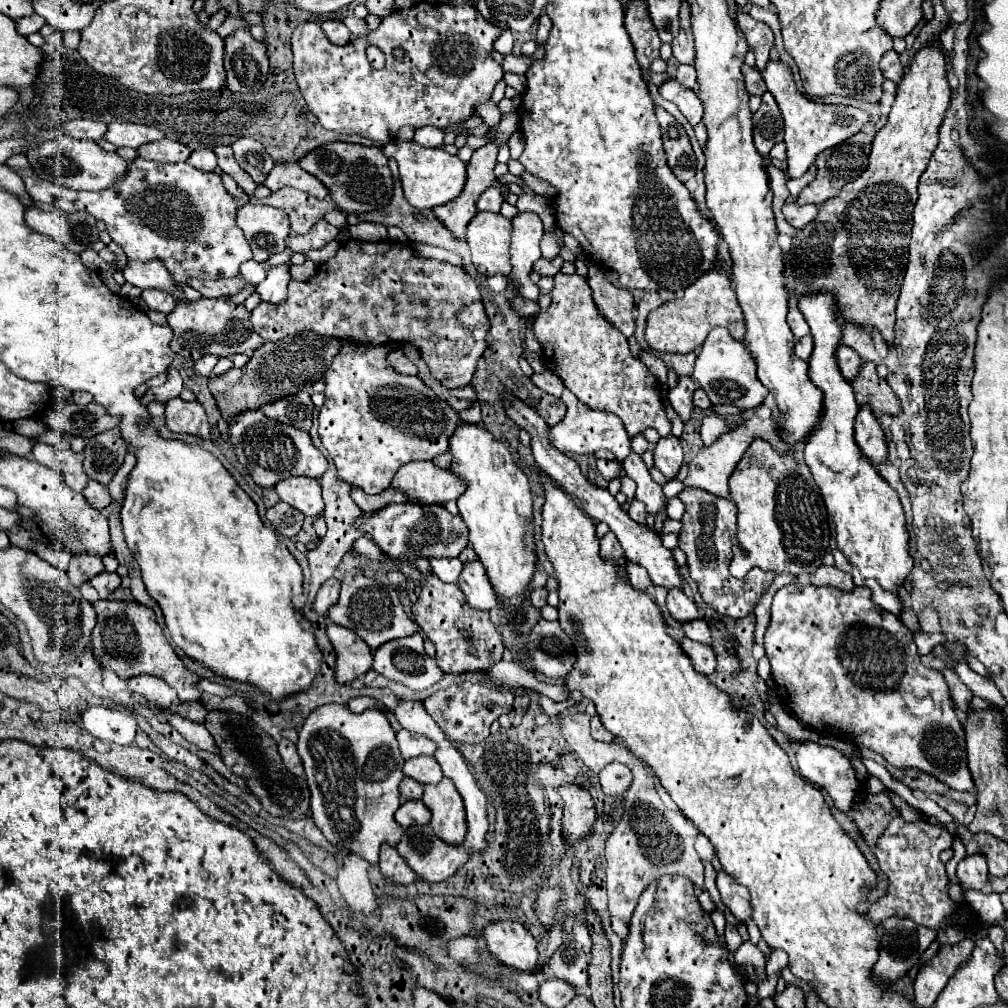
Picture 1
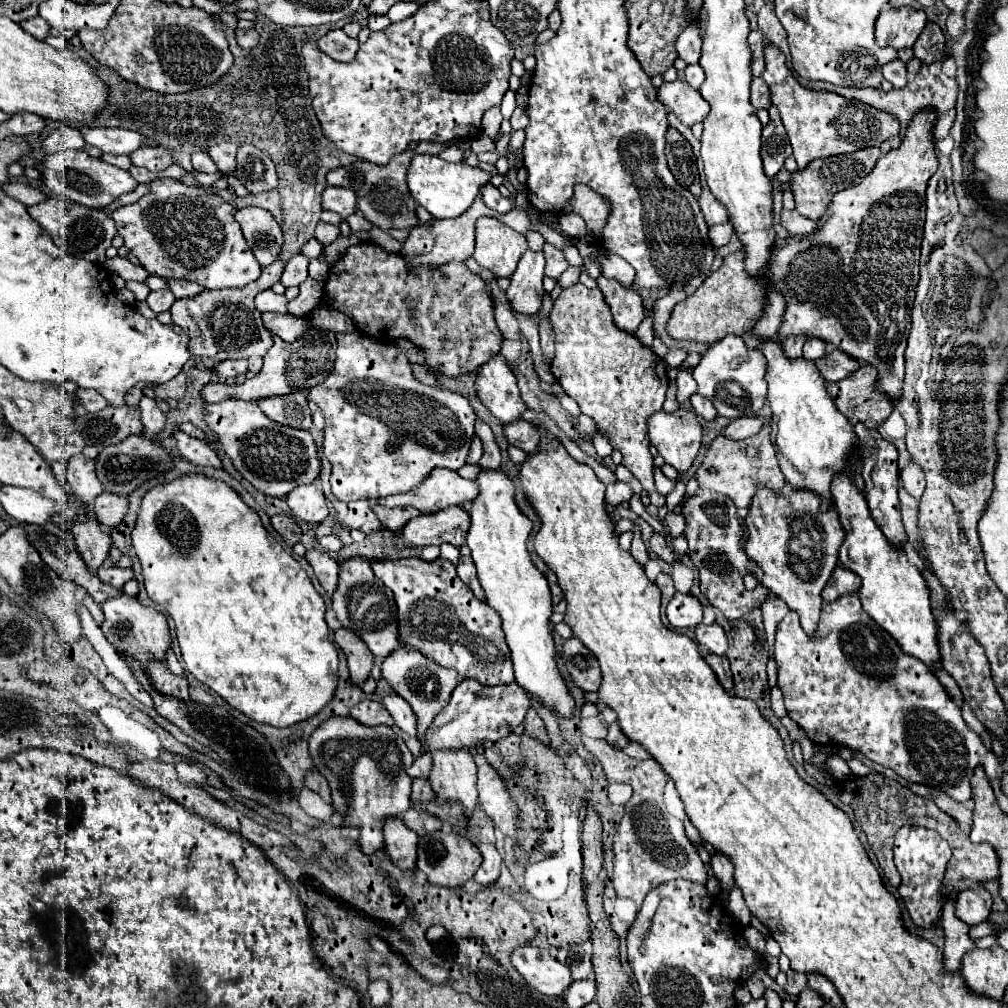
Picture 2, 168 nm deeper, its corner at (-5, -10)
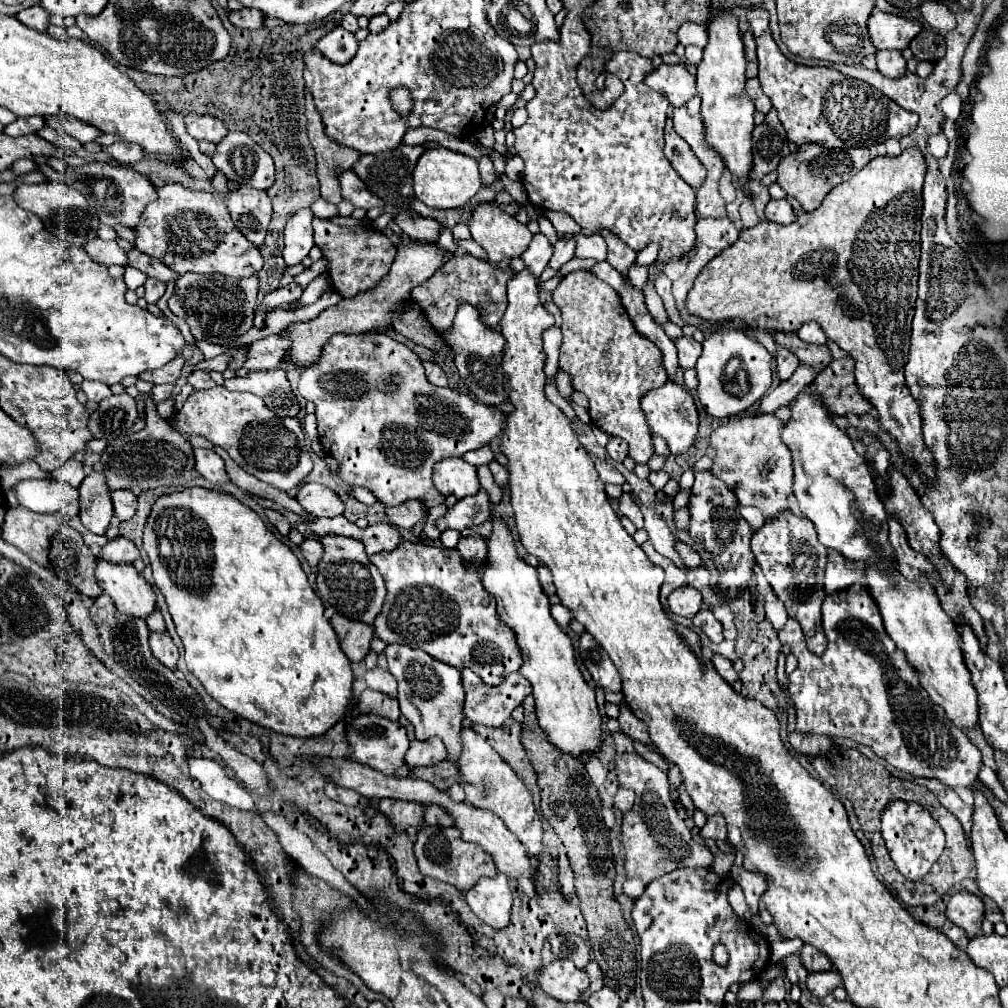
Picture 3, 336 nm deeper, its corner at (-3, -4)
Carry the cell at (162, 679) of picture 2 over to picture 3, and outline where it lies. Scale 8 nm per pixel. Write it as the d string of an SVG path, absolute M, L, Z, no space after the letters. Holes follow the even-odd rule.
M167 630L163 632L151 632L149 634L149 646L151 646L151 652L153 656L165 664L167 668L175 670L177 668L177 658L179 658L179 652L177 652L177 646L173 644L171 636Z

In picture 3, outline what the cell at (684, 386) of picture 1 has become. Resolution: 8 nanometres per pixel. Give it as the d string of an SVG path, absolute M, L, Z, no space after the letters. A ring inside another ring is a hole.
M679 336L673 340L675 348L677 348L677 354L679 354L679 366L683 368L691 368L695 366L699 354L701 354L701 344L693 338L693 336Z

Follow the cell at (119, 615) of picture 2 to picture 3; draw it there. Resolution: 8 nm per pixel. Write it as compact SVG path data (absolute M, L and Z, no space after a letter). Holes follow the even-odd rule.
M97 558L95 576L103 592L115 600L119 612L147 618L151 608L155 608L155 592L133 564L113 564Z

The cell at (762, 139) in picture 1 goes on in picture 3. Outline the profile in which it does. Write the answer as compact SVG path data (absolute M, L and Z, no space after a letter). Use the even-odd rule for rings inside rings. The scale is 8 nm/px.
M771 110L765 116L765 122L753 128L753 172L759 176L773 172L787 152L789 140L785 128L777 118L777 112Z

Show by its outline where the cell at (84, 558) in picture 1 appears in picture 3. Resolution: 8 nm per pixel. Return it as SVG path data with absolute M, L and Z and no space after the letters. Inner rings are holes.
M91 472L85 476L81 484L79 498L79 518L93 534L105 534L109 520L113 516L111 490L107 480L99 472Z

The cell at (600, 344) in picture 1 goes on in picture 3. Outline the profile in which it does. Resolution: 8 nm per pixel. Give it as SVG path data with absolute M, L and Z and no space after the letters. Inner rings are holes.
M575 270L567 274L553 290L553 302L561 310L563 318L559 366L571 374L573 388L587 396L589 416L595 426L609 436L627 440L629 456L637 464L647 464L655 450L639 396L665 384L667 370L663 366L663 352L655 346L655 342L635 330L619 294L589 270Z

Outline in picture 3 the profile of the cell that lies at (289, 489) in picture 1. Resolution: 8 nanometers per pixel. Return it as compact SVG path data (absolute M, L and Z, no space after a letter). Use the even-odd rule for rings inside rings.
M313 482L305 484L299 490L297 502L317 518L321 518L321 516L335 518L335 516L343 514L343 510L345 510L341 498L331 488L323 486L323 484L313 484Z

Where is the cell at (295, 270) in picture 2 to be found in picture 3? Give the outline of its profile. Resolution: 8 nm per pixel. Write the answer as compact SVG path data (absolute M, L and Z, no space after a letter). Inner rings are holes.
M301 208L287 220L283 230L285 236L283 258L287 266L299 264L313 248L313 228L311 228L313 218L315 214L311 208Z

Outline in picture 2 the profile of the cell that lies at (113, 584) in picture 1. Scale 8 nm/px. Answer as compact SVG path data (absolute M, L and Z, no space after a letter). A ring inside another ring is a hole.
M111 566L111 568L101 568L101 570L97 570L97 576L99 576L99 580L105 582L105 584L115 586L115 588L121 588L127 580L133 578L133 570L131 570L131 568L123 570L123 568L113 568L113 566Z

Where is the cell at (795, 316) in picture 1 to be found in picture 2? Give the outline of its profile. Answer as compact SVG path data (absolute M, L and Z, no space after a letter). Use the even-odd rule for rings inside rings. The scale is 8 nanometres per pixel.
M799 334L799 336L787 336L787 338L783 340L785 356L787 356L787 358L799 358L799 356L801 356L801 348L803 348L805 342L807 342L807 336L805 336L805 334Z

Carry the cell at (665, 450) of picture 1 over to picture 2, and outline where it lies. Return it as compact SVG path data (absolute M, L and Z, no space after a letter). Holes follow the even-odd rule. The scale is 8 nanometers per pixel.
M679 408L673 414L657 412L649 418L649 440L677 472L687 472L701 446L701 424L693 410Z

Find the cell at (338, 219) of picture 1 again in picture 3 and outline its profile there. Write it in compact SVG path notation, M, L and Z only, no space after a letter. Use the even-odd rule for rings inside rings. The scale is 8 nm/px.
M305 88L305 116L307 116L307 134L311 140L311 146L315 148L315 158L317 158L317 178L321 184L321 194L327 202L339 204L341 202L341 190L339 190L339 180L335 176L335 168L351 168L357 158L361 156L355 148L337 144L329 140L323 132L321 116L317 112L317 106L313 102L313 96Z

